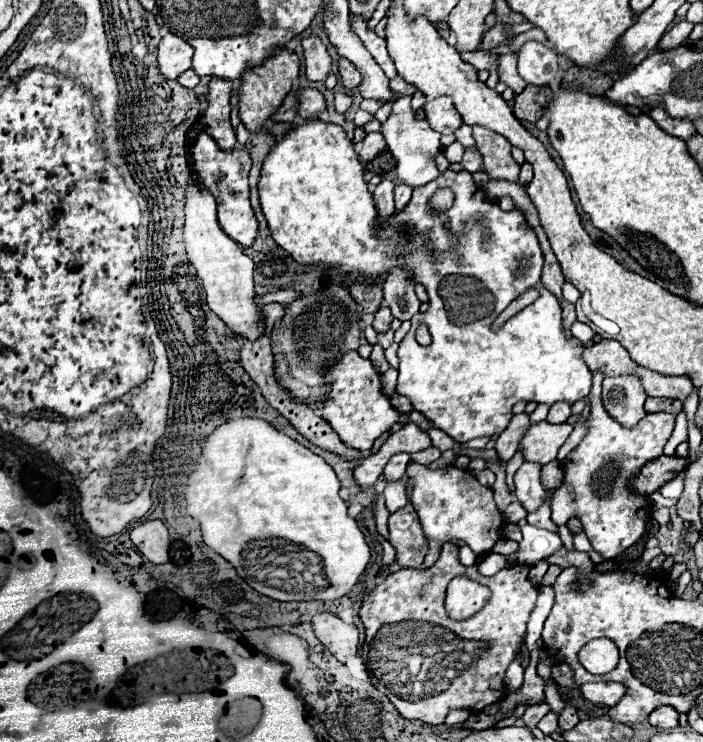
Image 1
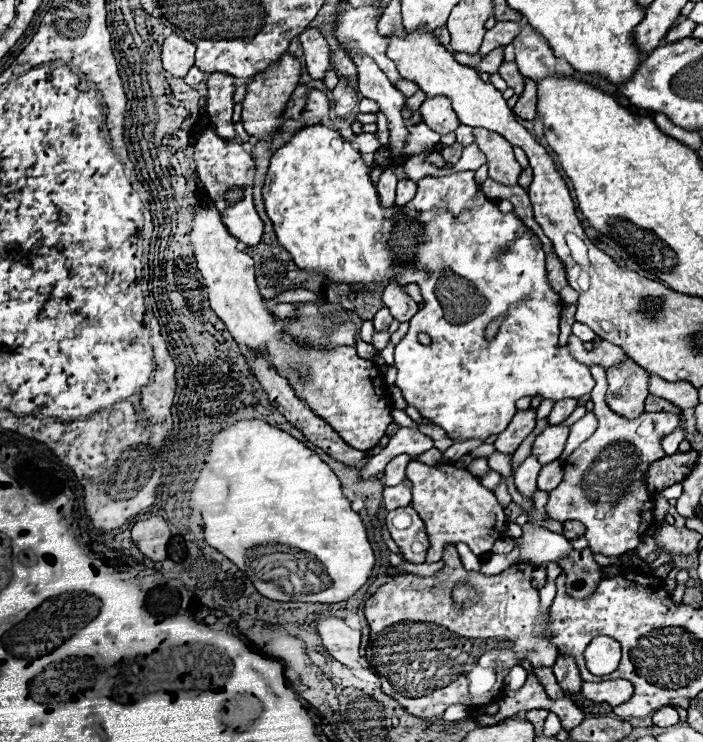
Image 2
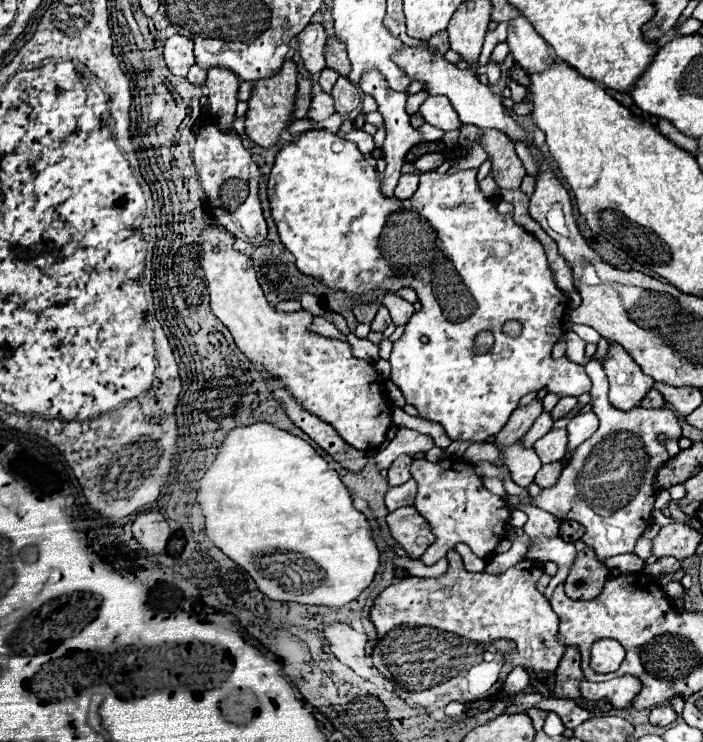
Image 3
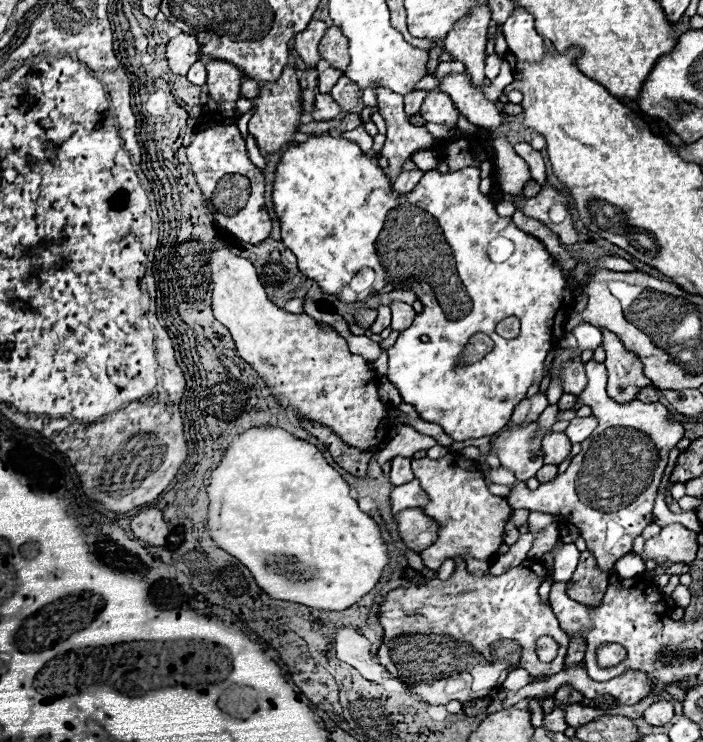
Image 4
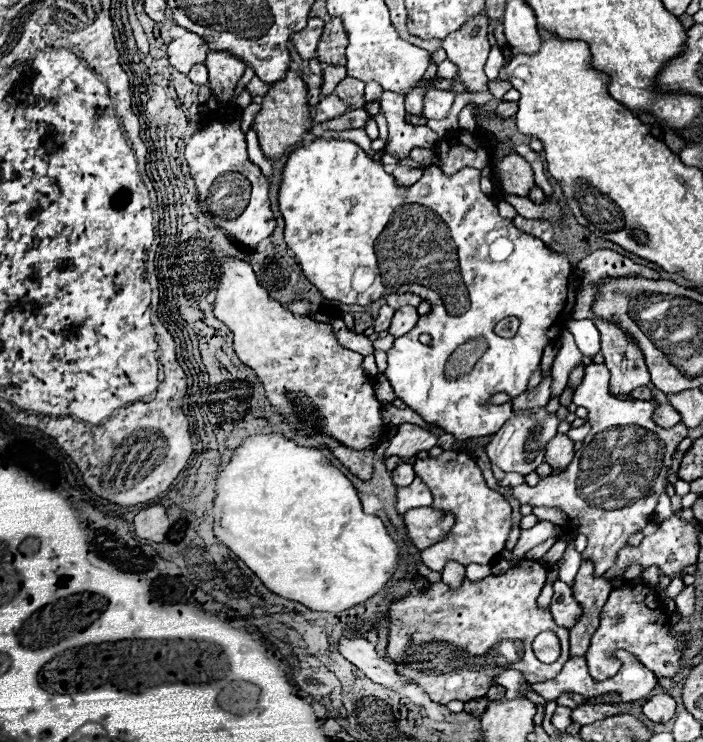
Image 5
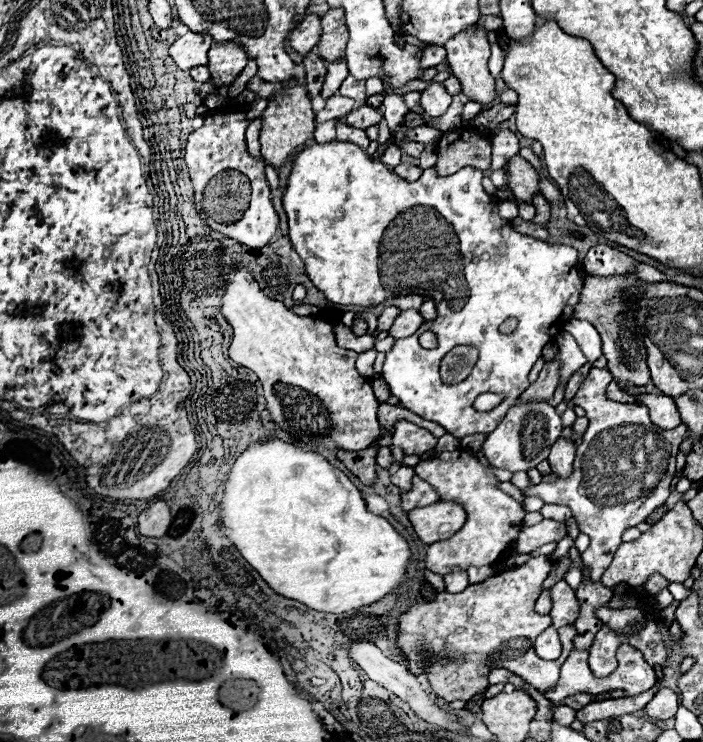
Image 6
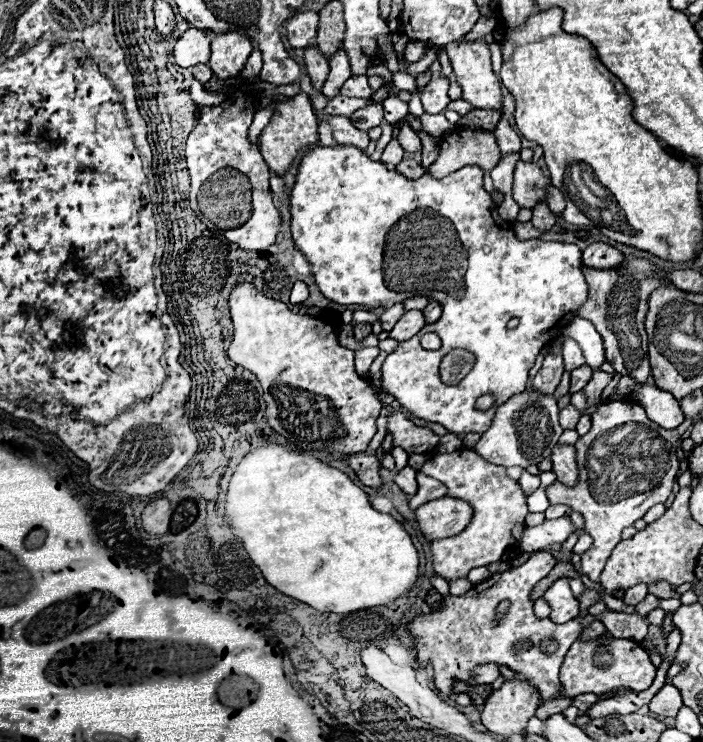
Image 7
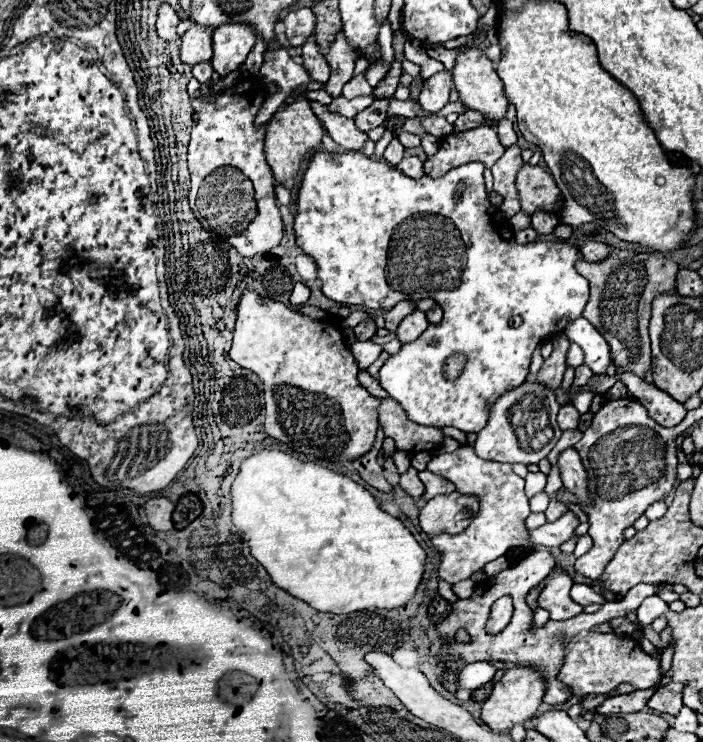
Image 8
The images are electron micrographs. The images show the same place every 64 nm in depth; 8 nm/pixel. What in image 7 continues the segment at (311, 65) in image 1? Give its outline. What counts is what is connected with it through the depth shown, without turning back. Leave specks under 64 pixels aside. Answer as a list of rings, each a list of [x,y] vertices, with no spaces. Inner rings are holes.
[[[298,12],[286,22],[286,30],[292,48],[308,48],[314,44],[314,38],[318,34],[318,14]]]

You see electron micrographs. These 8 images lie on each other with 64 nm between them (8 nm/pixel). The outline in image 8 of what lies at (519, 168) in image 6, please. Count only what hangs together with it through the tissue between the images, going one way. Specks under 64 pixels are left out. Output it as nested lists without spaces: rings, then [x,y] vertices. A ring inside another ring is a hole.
[[[528,162],[522,164],[522,168],[518,170],[516,190],[526,214],[534,214],[536,210],[554,212],[554,208],[562,202],[562,194],[554,186],[552,176],[544,168],[530,166]]]

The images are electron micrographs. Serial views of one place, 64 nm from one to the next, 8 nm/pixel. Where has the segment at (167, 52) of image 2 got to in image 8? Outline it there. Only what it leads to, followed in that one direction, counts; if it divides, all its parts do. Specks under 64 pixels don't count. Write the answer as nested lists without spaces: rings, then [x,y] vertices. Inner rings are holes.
[[[192,26],[180,38],[182,64],[194,66],[194,62],[210,62],[212,58],[212,32],[214,28]]]

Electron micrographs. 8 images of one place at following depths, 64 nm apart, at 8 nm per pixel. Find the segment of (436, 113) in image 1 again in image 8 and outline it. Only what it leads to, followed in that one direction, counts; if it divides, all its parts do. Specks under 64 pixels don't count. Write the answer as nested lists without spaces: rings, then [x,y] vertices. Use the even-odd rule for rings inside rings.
[[[438,72],[424,82],[424,88],[418,96],[418,102],[428,112],[438,112],[448,104],[448,94],[452,88],[452,74]]]

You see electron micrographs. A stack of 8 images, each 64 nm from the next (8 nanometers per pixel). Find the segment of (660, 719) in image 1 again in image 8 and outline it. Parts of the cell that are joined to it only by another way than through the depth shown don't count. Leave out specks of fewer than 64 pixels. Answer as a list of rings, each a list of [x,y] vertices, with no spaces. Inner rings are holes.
[[[670,682],[670,684],[658,688],[658,692],[650,698],[648,706],[656,712],[678,716],[678,710],[684,706],[682,704],[682,684]]]

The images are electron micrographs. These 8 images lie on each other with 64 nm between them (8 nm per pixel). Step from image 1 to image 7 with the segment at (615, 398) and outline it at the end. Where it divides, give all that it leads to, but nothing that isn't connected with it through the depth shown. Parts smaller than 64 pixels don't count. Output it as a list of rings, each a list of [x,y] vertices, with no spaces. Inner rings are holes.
[[[626,256],[626,262],[616,270],[592,270],[582,266],[586,282],[588,282],[588,298],[580,306],[578,316],[590,320],[596,330],[600,332],[604,340],[606,360],[614,366],[614,372],[620,376],[630,376],[632,380],[644,384],[650,376],[650,364],[648,364],[648,336],[644,330],[644,318],[646,318],[646,300],[652,290],[666,286],[668,282],[662,278],[648,278],[650,272],[660,270],[658,266],[650,264],[642,258],[630,258]]]

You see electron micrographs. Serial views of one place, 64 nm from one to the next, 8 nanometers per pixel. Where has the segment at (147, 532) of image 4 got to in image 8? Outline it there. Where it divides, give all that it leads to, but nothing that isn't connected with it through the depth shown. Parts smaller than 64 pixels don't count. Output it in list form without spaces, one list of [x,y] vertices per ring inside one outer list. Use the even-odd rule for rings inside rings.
[[[152,498],[152,500],[146,502],[144,510],[146,510],[146,516],[148,516],[148,524],[156,532],[168,532],[168,530],[172,530],[174,504],[168,498]]]

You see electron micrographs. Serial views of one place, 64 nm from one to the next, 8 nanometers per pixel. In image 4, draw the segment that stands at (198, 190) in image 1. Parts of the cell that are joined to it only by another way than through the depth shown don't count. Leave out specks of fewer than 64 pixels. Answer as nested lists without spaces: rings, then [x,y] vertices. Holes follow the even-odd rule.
[[[222,242],[210,252],[210,272],[212,272],[212,310],[216,320],[220,320],[232,334],[240,358],[244,358],[268,384],[268,388],[282,398],[290,410],[330,426],[348,446],[368,450],[384,442],[386,436],[386,404],[380,400],[376,388],[376,372],[370,370],[362,356],[350,354],[348,344],[334,330],[318,328],[316,320],[308,314],[290,314],[276,304],[272,304],[258,280],[256,268],[248,258],[230,252],[228,244]]]

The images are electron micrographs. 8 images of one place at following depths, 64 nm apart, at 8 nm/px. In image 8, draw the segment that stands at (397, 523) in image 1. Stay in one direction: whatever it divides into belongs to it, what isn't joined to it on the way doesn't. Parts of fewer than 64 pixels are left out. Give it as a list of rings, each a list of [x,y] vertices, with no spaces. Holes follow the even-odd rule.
[[[458,492],[436,496],[420,508],[420,526],[428,536],[458,534],[478,514],[478,500]]]

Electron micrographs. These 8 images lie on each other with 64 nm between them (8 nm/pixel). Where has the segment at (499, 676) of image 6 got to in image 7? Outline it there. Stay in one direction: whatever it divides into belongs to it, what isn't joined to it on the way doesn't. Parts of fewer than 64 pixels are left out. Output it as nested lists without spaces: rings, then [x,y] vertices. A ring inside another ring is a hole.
[[[486,664],[486,666],[478,666],[472,670],[476,680],[482,680],[484,684],[492,684],[498,676],[500,676],[500,668],[496,664]]]

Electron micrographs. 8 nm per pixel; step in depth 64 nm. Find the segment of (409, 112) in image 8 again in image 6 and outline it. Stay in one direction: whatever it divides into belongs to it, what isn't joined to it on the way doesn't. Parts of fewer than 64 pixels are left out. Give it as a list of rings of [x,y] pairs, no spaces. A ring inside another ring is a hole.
[[[384,94],[382,112],[384,112],[384,118],[392,132],[392,144],[396,144],[400,148],[402,148],[404,140],[412,140],[412,142],[420,142],[420,144],[434,144],[436,130],[432,130],[428,126],[426,128],[424,126],[418,126],[418,128],[404,126],[404,116],[408,114],[408,108],[400,94]]]

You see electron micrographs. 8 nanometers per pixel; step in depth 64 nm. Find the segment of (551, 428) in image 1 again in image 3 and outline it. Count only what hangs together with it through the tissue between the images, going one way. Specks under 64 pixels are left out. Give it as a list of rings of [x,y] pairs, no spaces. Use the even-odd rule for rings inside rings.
[[[566,428],[560,430],[550,430],[548,434],[544,434],[536,444],[534,450],[540,456],[542,464],[550,464],[550,462],[560,462],[566,454]]]

